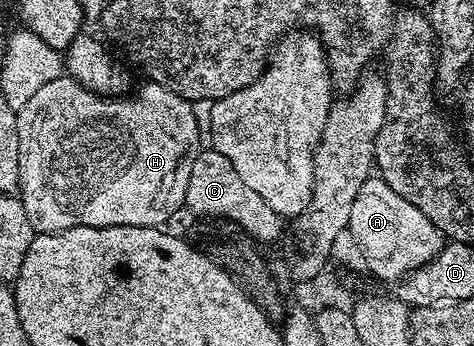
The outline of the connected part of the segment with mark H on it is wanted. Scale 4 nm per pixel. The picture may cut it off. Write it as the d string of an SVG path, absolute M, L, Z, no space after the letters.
M62 76L51 80L51 84L43 84L17 110L19 197L37 234L54 234L76 226L161 228L177 209L182 209L189 175L186 163L197 159L202 145L193 103L154 82L146 81L144 85L137 94L112 98L83 88L74 78Z

